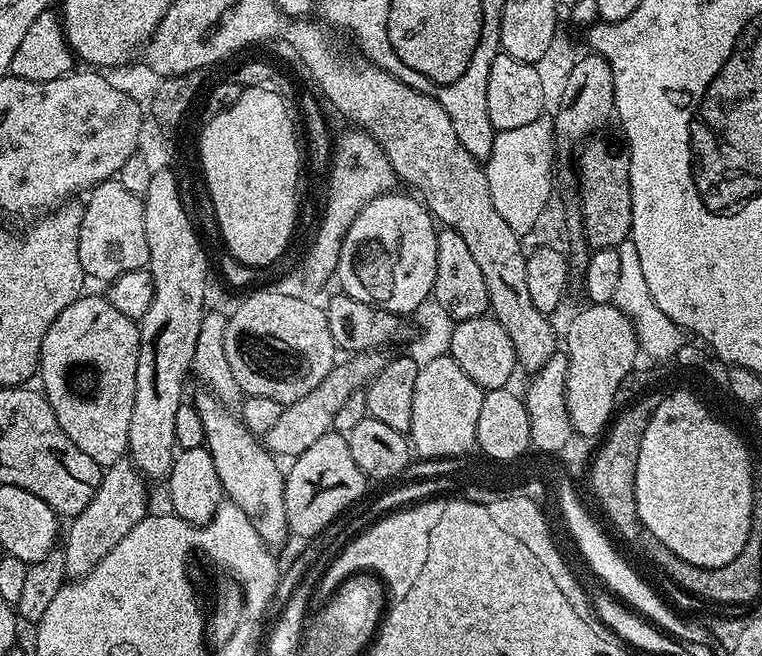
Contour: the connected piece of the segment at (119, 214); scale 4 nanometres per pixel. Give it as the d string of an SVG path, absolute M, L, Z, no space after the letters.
M119 178L103 180L87 193L78 238L78 258L85 277L92 279L93 276L103 282L117 280L130 270L148 268L150 246L146 242L144 201L137 193L126 190Z

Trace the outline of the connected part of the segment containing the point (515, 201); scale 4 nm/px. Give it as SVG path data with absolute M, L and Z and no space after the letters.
M545 114L534 118L527 126L518 126L515 130L502 130L494 138L494 146L490 150L488 159L484 164L486 182L490 182L490 198L494 198L494 206L506 226L517 234L523 234L538 222L538 214L550 202L548 191L552 188L552 140L554 141L554 120L551 115Z

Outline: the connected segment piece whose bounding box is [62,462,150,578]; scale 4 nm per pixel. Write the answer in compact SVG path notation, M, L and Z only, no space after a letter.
M131 462L110 464L103 469L100 485L90 500L90 506L86 506L82 514L71 517L68 537L65 540L63 537L65 577L79 578L94 570L94 566L98 566L98 562L102 562L102 558L106 558L106 554L110 554L110 550L114 550L114 546L118 546L118 542L122 542L122 538L126 538L126 534L130 534L130 530L134 530L134 526L149 515L147 486L145 477Z

